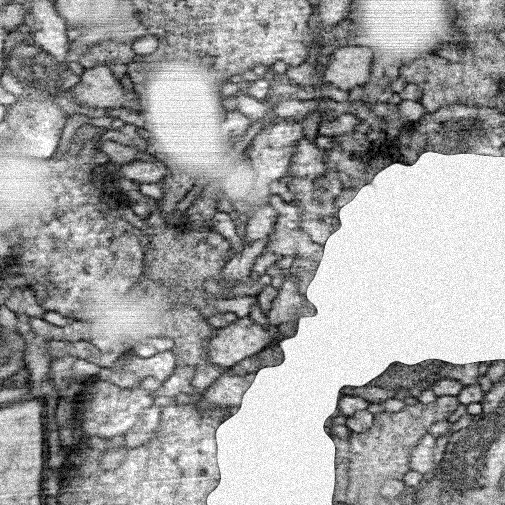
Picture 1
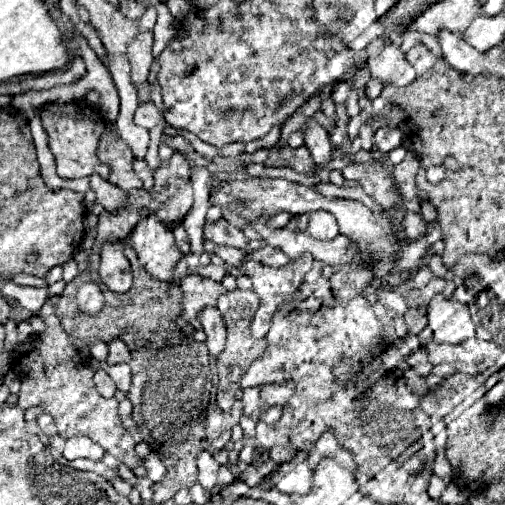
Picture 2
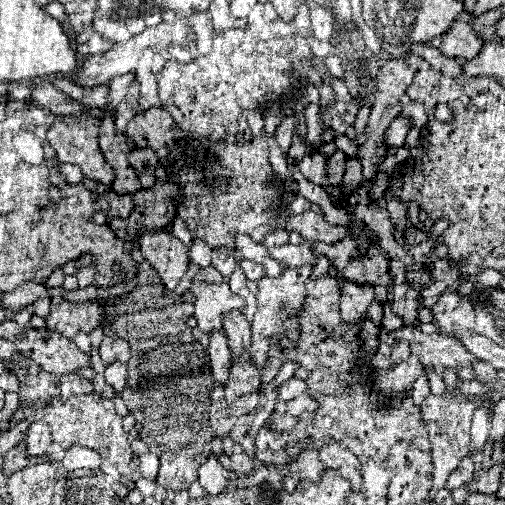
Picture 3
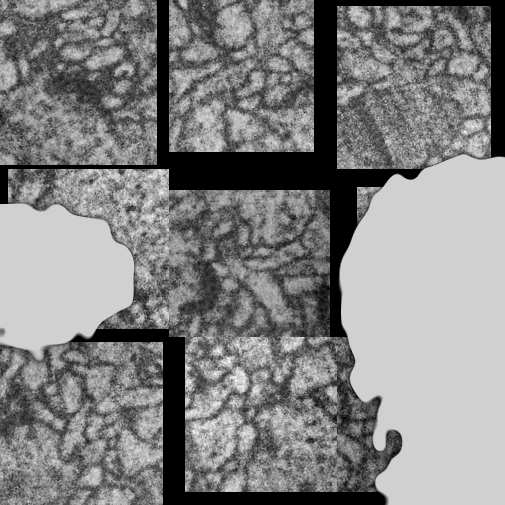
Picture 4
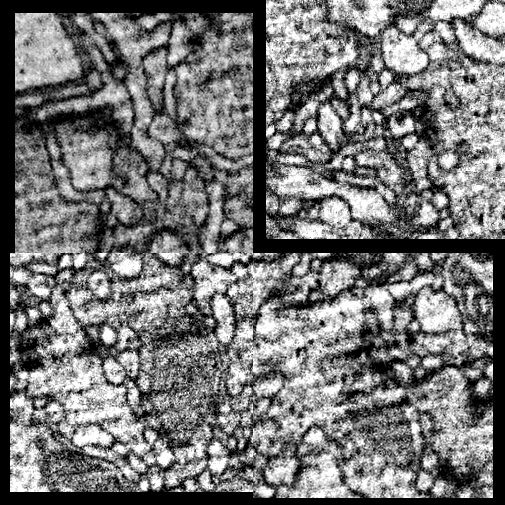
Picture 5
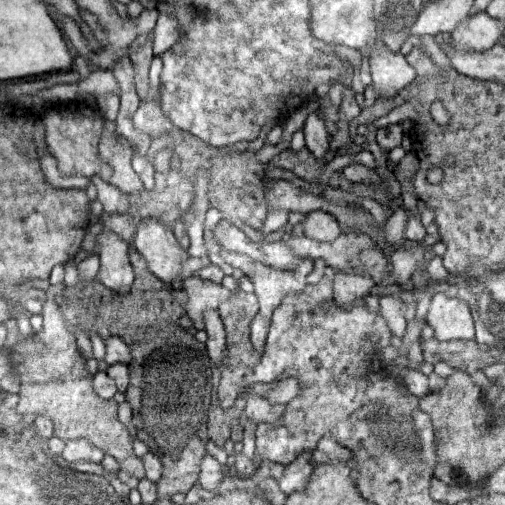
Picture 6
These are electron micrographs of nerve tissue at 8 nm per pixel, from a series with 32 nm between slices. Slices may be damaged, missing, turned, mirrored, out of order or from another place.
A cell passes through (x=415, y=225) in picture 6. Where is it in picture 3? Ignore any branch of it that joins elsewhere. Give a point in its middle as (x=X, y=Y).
(x=413, y=236)

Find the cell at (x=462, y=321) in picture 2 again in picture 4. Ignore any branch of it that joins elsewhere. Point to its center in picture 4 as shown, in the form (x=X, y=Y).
(x=231, y=28)

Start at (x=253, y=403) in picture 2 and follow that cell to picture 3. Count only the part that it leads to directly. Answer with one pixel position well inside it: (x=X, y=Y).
(x=283, y=422)

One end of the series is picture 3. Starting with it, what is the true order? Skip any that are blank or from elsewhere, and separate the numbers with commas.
3, 4, 1, 6, 5, 2

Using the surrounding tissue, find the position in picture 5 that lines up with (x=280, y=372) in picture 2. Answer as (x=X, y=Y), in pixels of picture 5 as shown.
(x=267, y=365)

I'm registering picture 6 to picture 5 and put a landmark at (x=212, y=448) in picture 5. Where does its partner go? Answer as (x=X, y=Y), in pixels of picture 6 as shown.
(x=203, y=462)

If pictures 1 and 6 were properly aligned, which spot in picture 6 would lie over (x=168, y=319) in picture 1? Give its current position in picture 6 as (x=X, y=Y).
(x=173, y=180)

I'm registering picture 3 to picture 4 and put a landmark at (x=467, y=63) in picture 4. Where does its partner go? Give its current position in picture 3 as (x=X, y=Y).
(x=212, y=479)

